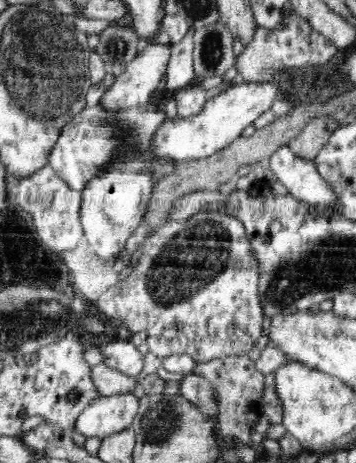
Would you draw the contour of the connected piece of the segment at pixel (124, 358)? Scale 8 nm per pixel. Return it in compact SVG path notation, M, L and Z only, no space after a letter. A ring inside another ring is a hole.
M127 334L108 343L103 350L103 361L128 375L137 375L144 368L144 355L138 351Z

